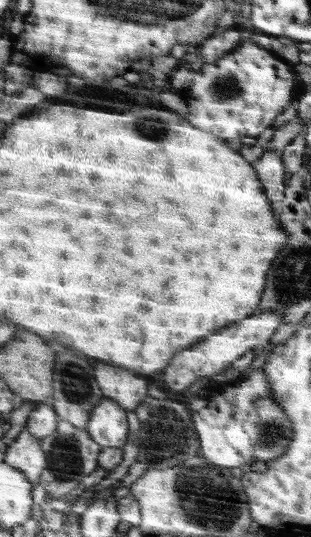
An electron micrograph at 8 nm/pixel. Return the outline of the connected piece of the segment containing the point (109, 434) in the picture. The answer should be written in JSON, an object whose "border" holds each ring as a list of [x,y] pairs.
{"border":[[[101,397],[87,423],[90,438],[104,447],[123,447],[129,435],[127,411],[113,399]]]}

